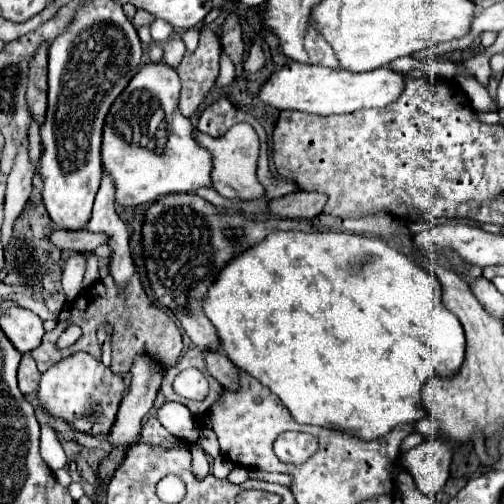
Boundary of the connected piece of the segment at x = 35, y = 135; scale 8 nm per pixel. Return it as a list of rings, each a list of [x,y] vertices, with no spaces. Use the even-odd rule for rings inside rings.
[[[32,119],[32,123],[30,123],[30,128],[28,130],[28,140],[29,140],[29,157],[32,165],[36,169],[36,166],[39,162],[41,155],[41,139],[39,133],[40,126],[38,125],[38,121],[34,121]]]

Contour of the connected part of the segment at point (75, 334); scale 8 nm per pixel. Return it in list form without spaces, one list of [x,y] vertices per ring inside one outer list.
[[[70,325],[62,335],[60,335],[57,345],[60,348],[65,348],[75,343],[82,335],[82,329],[78,325]]]

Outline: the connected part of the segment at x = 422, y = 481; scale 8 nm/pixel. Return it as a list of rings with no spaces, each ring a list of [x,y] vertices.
[[[442,439],[424,441],[404,455],[404,465],[414,477],[416,487],[428,497],[434,497],[446,485],[450,477],[450,461],[452,447]]]

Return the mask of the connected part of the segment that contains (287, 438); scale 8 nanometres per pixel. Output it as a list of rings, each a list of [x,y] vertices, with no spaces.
[[[288,431],[276,439],[274,451],[282,461],[300,463],[300,461],[306,461],[312,453],[316,453],[316,437],[308,433]]]

